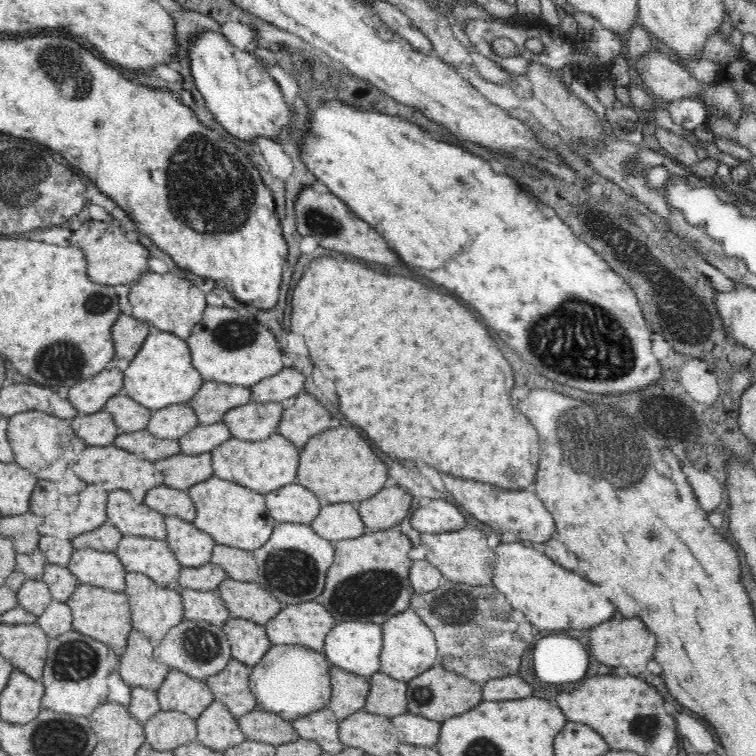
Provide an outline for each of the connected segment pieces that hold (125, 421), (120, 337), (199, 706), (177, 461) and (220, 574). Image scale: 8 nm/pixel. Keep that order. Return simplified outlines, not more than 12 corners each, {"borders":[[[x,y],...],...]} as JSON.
{"borders":[[[126,394],[104,410],[122,433],[145,430],[151,410]],[[121,314],[113,325],[115,357],[132,361],[149,326]],[[174,668],[156,692],[162,710],[194,720],[214,701],[204,681]],[[179,453],[157,462],[166,486],[186,491],[212,478],[212,456]],[[212,562],[182,567],[180,588],[217,591],[226,571]]]}

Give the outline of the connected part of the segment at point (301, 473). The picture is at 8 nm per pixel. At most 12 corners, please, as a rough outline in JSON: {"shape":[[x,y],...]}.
{"shape":[[340,426],[301,448],[295,482],[321,502],[376,496],[388,466]]}

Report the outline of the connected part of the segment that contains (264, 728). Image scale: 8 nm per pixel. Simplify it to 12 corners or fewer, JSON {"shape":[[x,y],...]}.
{"shape":[[256,706],[237,718],[246,738],[274,745],[296,741],[291,723]]}

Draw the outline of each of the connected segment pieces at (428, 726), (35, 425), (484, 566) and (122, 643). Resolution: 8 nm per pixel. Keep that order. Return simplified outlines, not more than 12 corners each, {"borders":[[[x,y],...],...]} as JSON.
{"borders":[[[410,712],[390,717],[400,742],[435,748],[440,723]],[[8,417],[15,462],[64,495],[87,483],[74,464],[87,444],[69,419]],[[473,526],[421,533],[424,558],[447,580],[492,581],[494,553]],[[78,584],[72,630],[119,657],[133,629],[128,596]]]}

